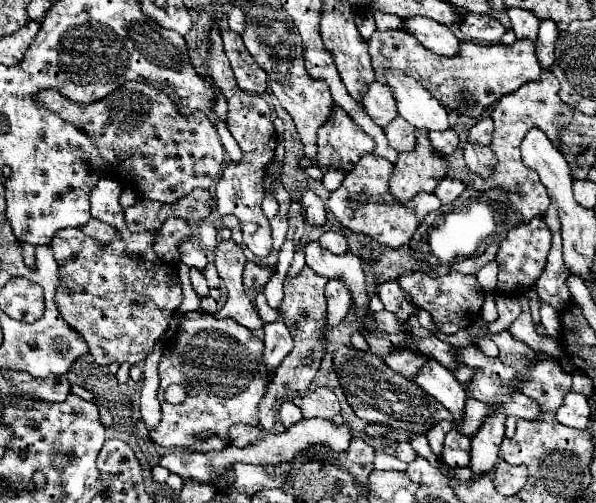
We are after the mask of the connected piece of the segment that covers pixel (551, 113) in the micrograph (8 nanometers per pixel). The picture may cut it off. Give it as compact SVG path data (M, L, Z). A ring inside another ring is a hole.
M543 70L541 72L541 78L535 82L527 82L525 86L521 86L519 90L503 96L493 112L491 112L491 118L493 118L493 124L495 124L495 130L493 130L493 138L491 138L491 150L493 154L497 156L497 166L495 166L495 174L487 180L471 174L471 182L477 190L481 192L487 192L487 190L495 190L495 188L501 188L507 198L509 198L509 204L513 208L515 204L515 210L519 210L519 222L525 224L529 222L531 218L535 216L543 216L547 206L549 206L549 196L547 196L547 190L545 186L541 184L537 172L529 170L527 166L523 166L523 160L521 160L521 140L525 138L525 134L531 130L531 128L539 128L547 134L547 138L555 144L557 148L557 142L559 142L559 134L561 134L561 126L565 126L565 122L569 122L569 106L561 102L561 98L557 96L557 90L559 90L559 82L557 78L553 76L553 72L549 70Z

